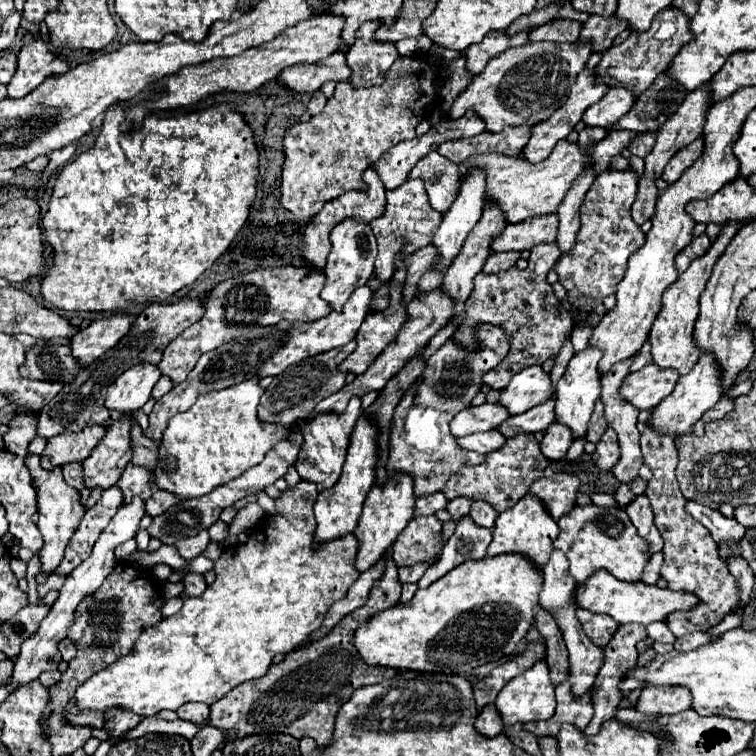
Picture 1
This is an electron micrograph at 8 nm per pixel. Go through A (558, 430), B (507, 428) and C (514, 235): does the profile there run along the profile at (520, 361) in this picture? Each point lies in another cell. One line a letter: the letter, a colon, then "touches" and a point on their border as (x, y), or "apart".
A: apart
B: apart
C: touches (542, 243)

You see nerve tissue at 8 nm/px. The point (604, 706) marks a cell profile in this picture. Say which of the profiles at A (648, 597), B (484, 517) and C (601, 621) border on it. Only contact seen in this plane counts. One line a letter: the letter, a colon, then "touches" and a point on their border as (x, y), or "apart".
A: touches (631, 623)
B: apart
C: touches (612, 636)

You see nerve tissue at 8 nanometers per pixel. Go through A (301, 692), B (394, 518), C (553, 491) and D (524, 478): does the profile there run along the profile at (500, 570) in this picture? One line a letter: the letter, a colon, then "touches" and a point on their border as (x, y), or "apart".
A: touches (354, 647)
B: apart
C: apart
D: apart

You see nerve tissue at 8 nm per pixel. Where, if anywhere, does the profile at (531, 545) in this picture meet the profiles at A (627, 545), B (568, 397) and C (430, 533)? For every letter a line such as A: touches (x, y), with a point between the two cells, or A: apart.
A: touches (556, 535)
B: apart
C: apart

